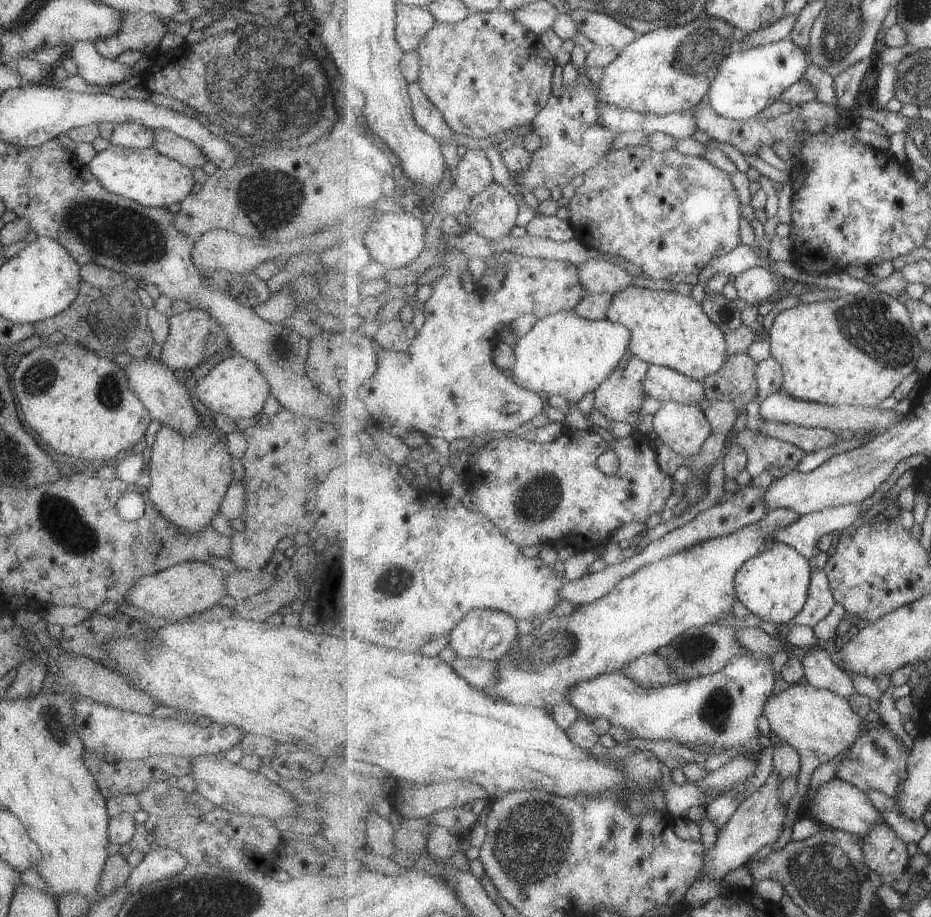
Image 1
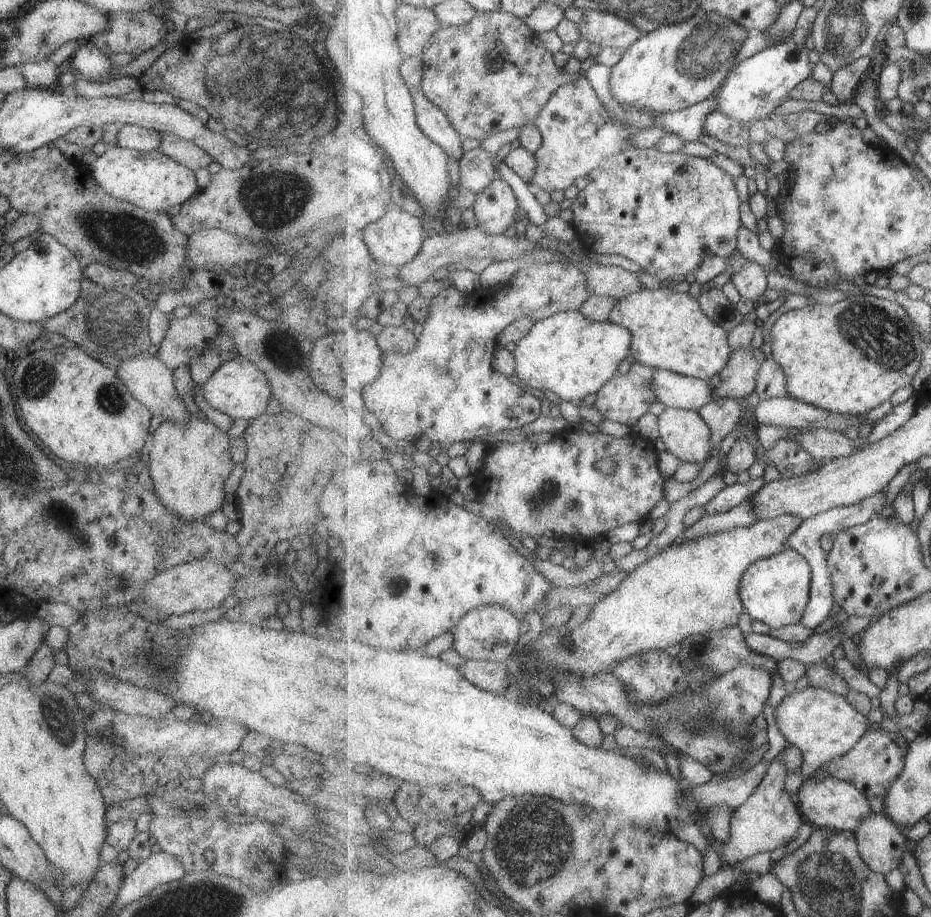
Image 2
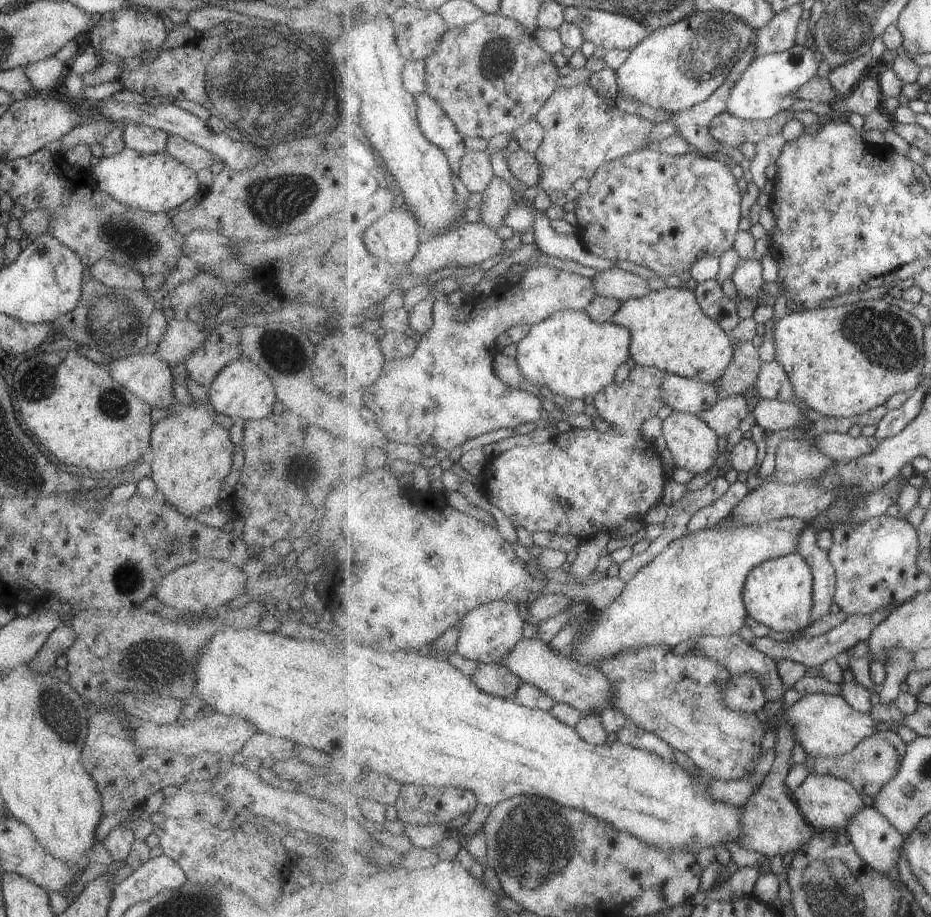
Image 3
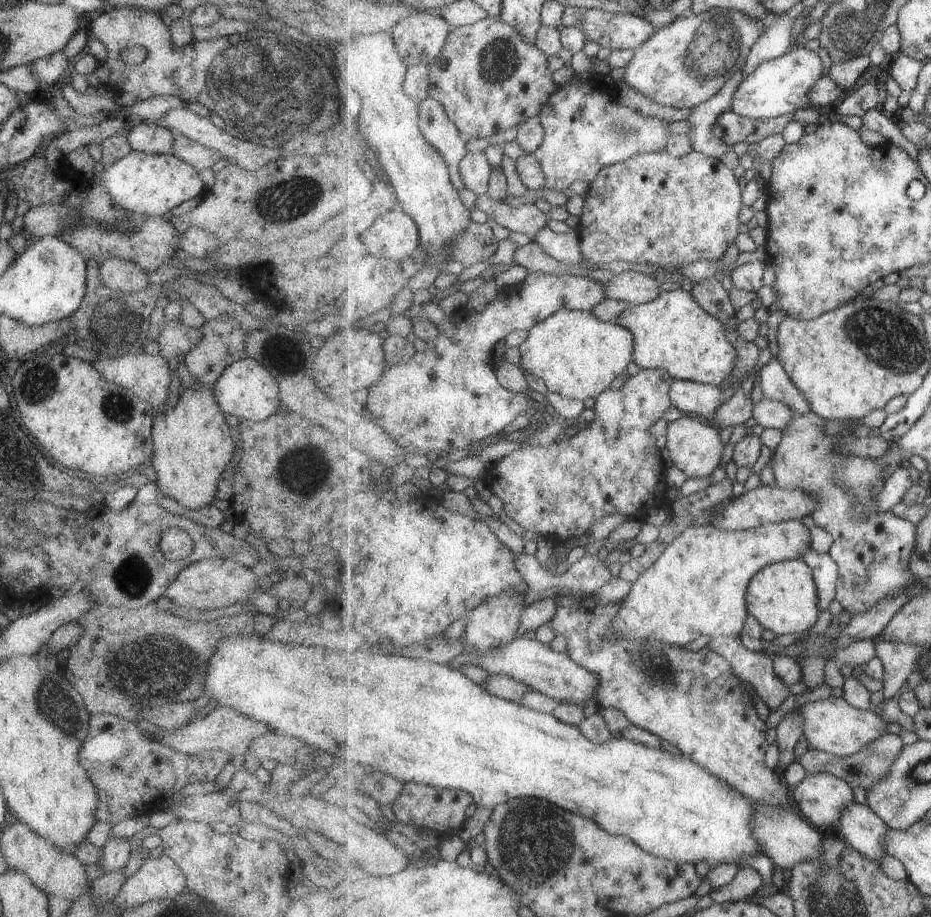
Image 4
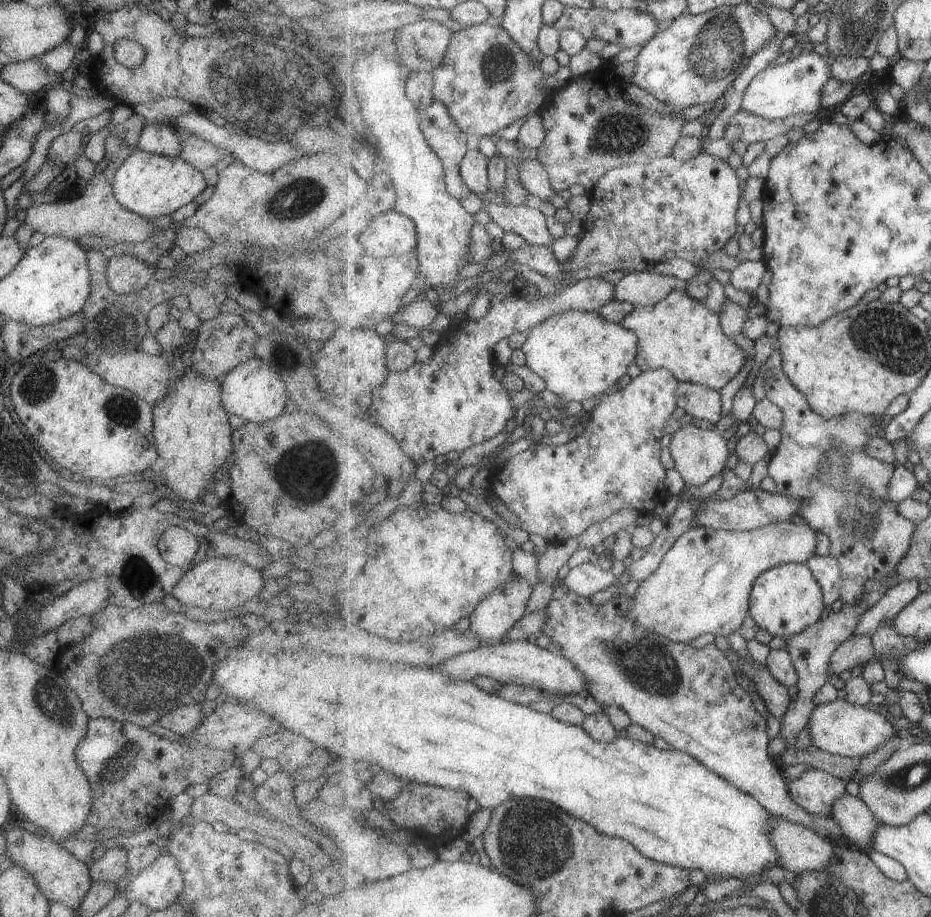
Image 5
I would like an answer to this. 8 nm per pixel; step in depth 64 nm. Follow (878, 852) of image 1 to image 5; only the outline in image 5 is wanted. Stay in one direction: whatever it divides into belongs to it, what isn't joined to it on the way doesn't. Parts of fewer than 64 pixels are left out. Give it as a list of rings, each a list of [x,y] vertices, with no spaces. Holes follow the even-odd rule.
[[[843,795],[834,804],[834,819],[842,826],[843,836],[850,846],[870,852],[872,836],[881,824],[862,798]]]

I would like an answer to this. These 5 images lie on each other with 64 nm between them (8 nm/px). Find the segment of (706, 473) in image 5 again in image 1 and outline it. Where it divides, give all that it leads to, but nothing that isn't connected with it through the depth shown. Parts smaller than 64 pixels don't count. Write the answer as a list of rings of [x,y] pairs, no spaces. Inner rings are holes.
[[[662,401],[661,408],[653,415],[653,428],[658,441],[667,444],[681,457],[694,457],[701,452],[703,443],[712,433],[712,424],[705,410],[699,405],[684,405],[675,401]]]

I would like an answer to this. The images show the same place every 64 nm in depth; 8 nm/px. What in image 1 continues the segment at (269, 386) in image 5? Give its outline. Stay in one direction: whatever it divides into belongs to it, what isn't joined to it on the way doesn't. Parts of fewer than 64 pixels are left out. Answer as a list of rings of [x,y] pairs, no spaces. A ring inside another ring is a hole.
[[[235,354],[213,365],[203,378],[196,381],[193,398],[196,406],[201,406],[209,412],[219,412],[235,421],[261,413],[268,394],[270,394],[268,382],[262,372],[251,361]]]

